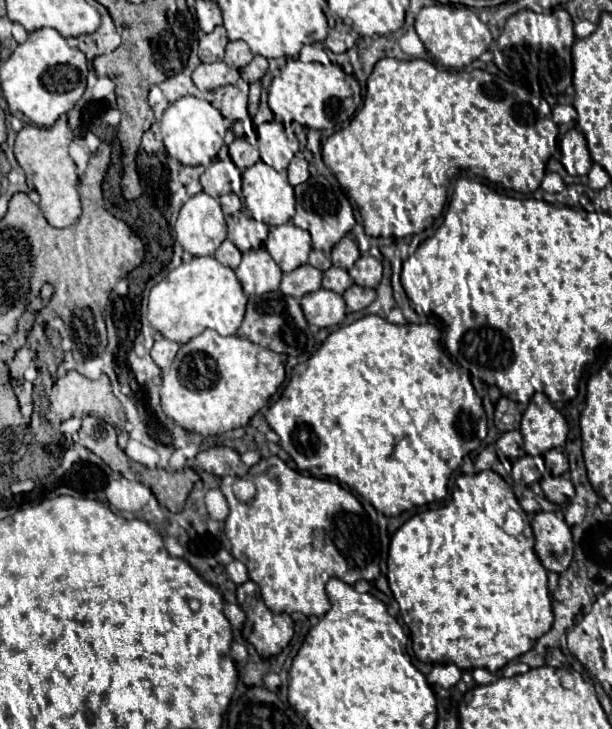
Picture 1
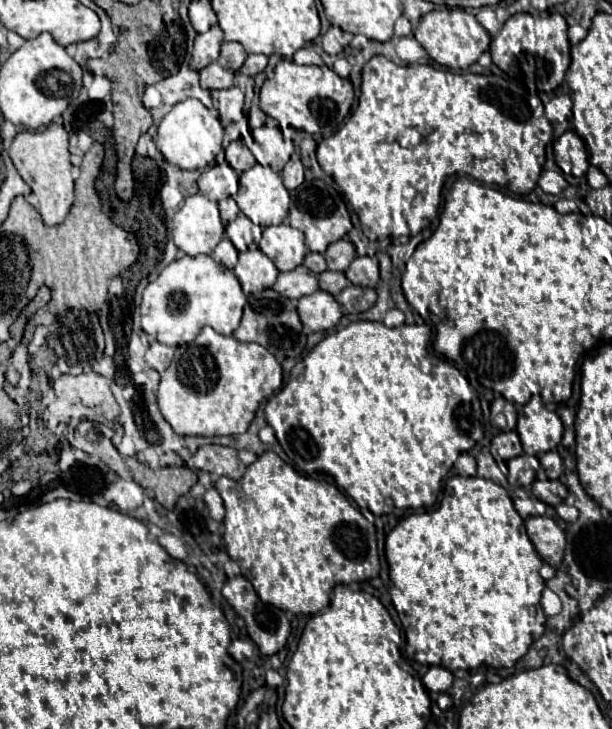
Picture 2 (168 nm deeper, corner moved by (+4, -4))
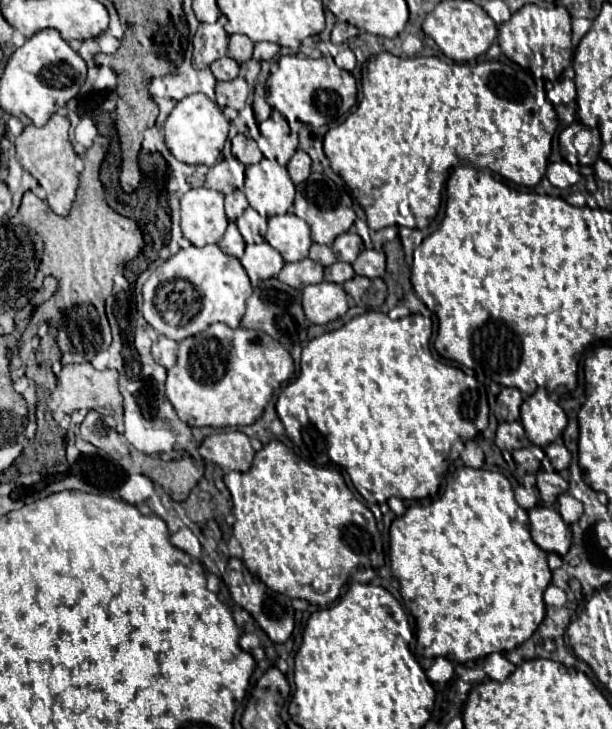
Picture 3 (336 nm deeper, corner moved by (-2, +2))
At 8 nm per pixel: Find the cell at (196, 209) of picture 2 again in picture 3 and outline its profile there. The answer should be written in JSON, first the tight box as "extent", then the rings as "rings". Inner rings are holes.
{"extent":[181,188,227,246],"rings":[[[193,188],[181,198],[181,230],[193,246],[217,244],[227,228],[223,194],[209,188]]]}

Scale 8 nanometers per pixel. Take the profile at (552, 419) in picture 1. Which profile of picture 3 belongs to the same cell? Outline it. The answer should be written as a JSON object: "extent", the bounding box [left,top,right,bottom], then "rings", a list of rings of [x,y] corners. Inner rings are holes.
{"extent":[521,388,567,448],"rings":[[[545,388],[535,390],[521,406],[521,424],[527,430],[527,438],[539,448],[555,442],[567,423],[563,408],[550,398]]]}

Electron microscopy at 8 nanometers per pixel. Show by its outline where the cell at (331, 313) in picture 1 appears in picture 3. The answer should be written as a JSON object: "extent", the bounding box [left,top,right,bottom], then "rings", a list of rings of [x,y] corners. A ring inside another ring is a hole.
{"extent":[303,282,347,324],"rings":[[[321,282],[303,290],[303,310],[311,324],[327,324],[347,312],[347,294],[341,286]]]}

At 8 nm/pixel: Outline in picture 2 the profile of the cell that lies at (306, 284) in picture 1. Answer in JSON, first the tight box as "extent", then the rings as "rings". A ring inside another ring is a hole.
{"extent":[273,266,319,300],"rings":[[[297,266],[295,270],[281,272],[273,284],[273,290],[279,292],[281,296],[289,296],[291,300],[297,300],[301,296],[313,294],[319,290],[317,274],[309,272],[305,266]]]}

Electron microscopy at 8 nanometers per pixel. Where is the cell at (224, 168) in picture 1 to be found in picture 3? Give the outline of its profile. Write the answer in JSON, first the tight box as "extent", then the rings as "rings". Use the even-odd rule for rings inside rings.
{"extent":[222,139,245,190],"rings":[[[227,139],[225,146],[222,150],[223,158],[227,164],[229,164],[229,170],[233,174],[233,182],[235,182],[235,190],[242,189],[245,179],[245,166],[241,164],[231,152],[231,142],[230,139]],[[229,140],[229,141],[228,141]]]}

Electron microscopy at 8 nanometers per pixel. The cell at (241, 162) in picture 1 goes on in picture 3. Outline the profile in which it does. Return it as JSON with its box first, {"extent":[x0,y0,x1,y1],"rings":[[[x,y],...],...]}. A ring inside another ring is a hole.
{"extent":[231,134,263,166],"rings":[[[237,134],[237,136],[231,140],[231,144],[233,144],[233,154],[235,154],[235,158],[237,158],[241,164],[245,164],[245,166],[257,164],[257,162],[263,158],[263,154],[261,154],[261,150],[257,148],[255,140],[249,138],[249,136]]]}

